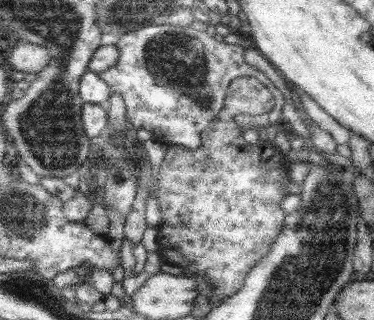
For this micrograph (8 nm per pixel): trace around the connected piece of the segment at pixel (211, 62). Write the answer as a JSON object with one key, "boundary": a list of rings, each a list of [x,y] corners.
{"boundary":[[[148,25],[141,29],[131,30],[116,41],[119,49],[117,63],[99,73],[112,92],[117,92],[125,104],[125,112],[129,122],[137,129],[151,131],[154,136],[163,138],[168,144],[176,144],[184,148],[196,149],[201,146],[201,134],[213,119],[217,118],[223,106],[223,100],[230,82],[236,77],[251,76],[259,79],[274,95],[275,105],[267,114],[235,115],[235,123],[244,131],[247,129],[262,129],[274,126],[282,118],[282,108],[285,103],[283,93],[259,69],[247,64],[243,59],[244,48],[238,44],[228,44],[222,38],[211,37],[205,31],[189,26]]]}

